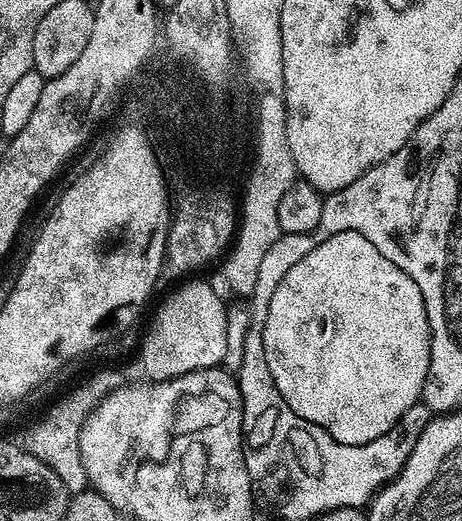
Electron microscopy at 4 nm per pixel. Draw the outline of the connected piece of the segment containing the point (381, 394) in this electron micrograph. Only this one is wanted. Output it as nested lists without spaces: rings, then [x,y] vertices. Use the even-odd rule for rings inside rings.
[[[337,228],[337,232],[329,232],[329,236],[321,236],[321,240],[313,240],[313,248],[309,252],[301,252],[285,272],[281,272],[281,280],[273,284],[273,292],[269,292],[269,304],[265,304],[265,312],[261,312],[261,356],[265,356],[265,372],[269,372],[269,384],[273,384],[273,392],[277,392],[277,400],[301,420],[301,424],[314,424],[327,434],[331,434],[333,444],[337,448],[353,448],[363,446],[387,434],[398,420],[406,415],[405,411],[413,403],[422,399],[425,381],[429,378],[429,323],[427,322],[427,306],[423,302],[423,290],[413,284],[413,272],[401,270],[401,264],[393,260],[393,256],[385,256],[381,252],[381,244],[377,240],[369,240],[361,228]],[[397,359],[410,360],[413,373],[409,380],[397,380]]]

